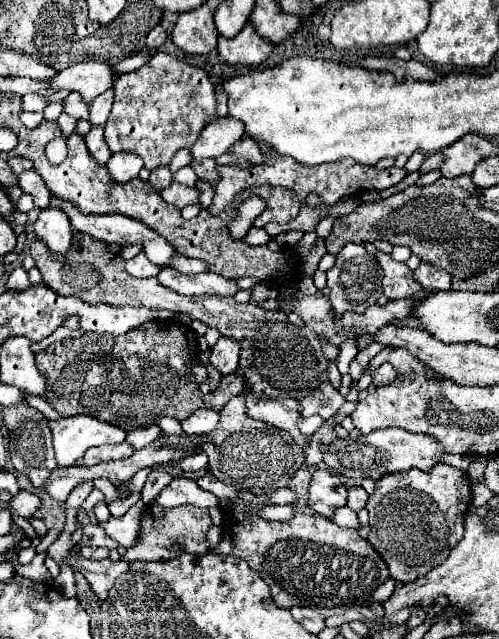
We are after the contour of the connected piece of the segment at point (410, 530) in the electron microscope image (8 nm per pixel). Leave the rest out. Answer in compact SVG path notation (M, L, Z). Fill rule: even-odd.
M437 464L431 472L421 470L407 470L407 472L395 472L383 476L375 484L375 494L369 496L367 512L369 512L369 536L367 540L375 548L375 552L385 560L389 574L397 582L411 582L423 574L427 574L431 568L439 566L443 560L447 560L449 550L455 548L455 544L463 538L463 520L465 512L471 506L471 484L469 476L453 466ZM419 492L431 496L431 498L419 498Z

